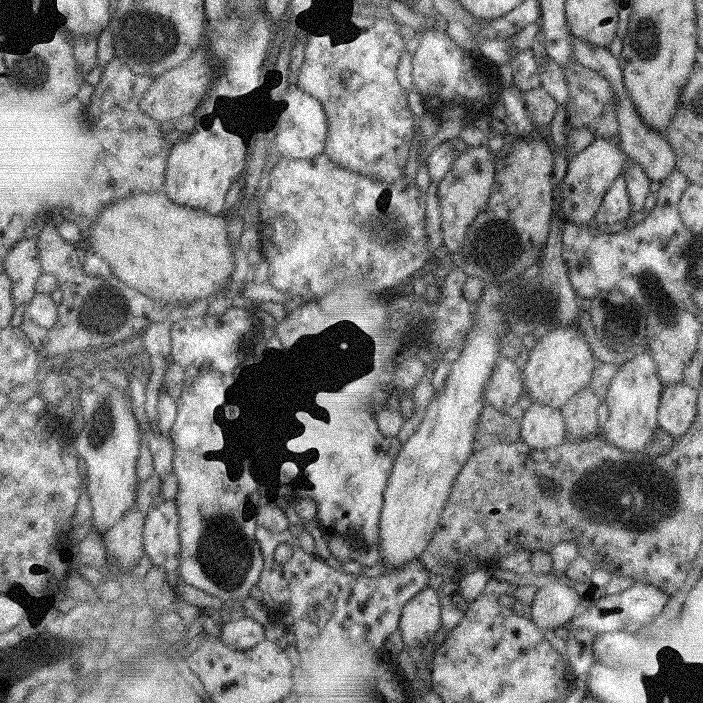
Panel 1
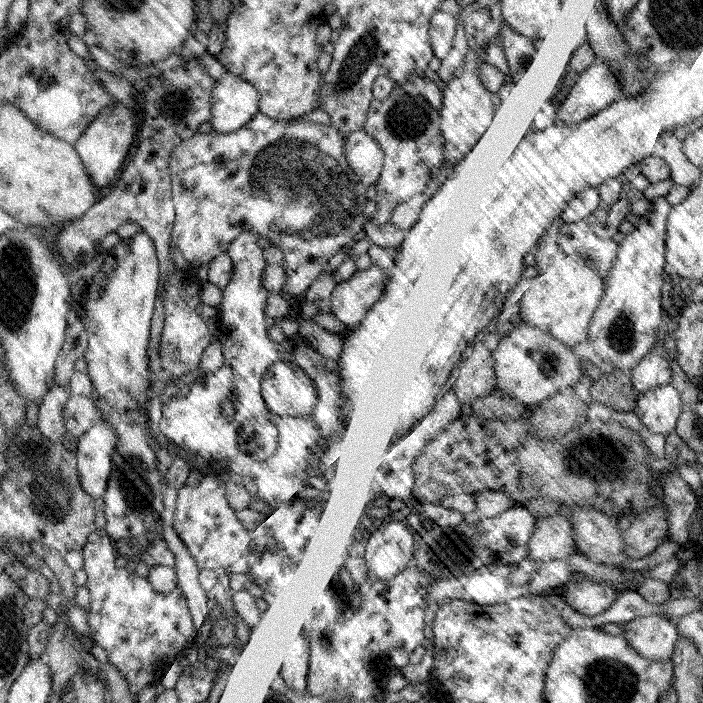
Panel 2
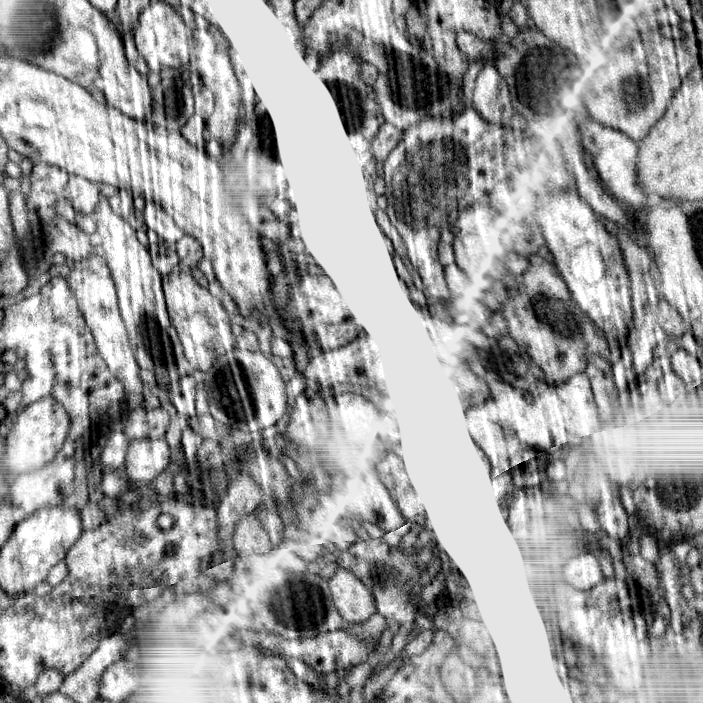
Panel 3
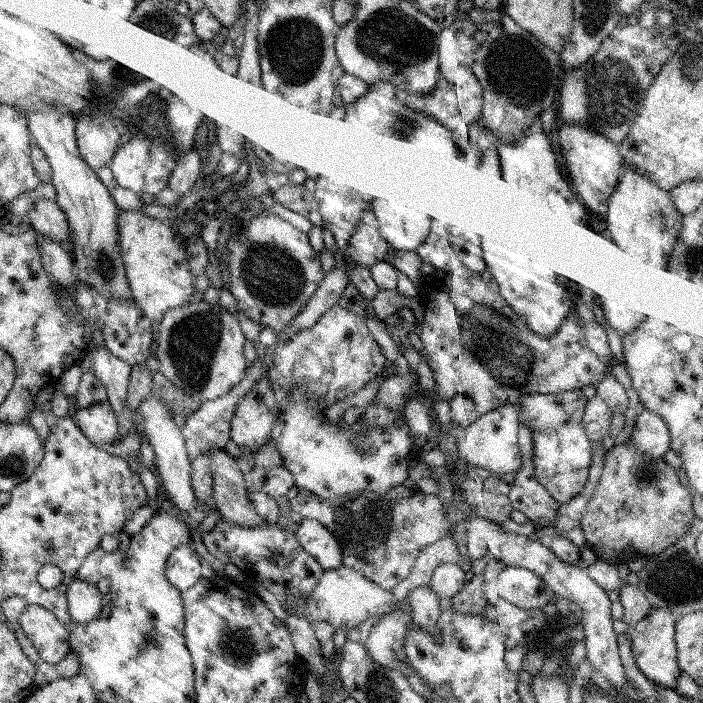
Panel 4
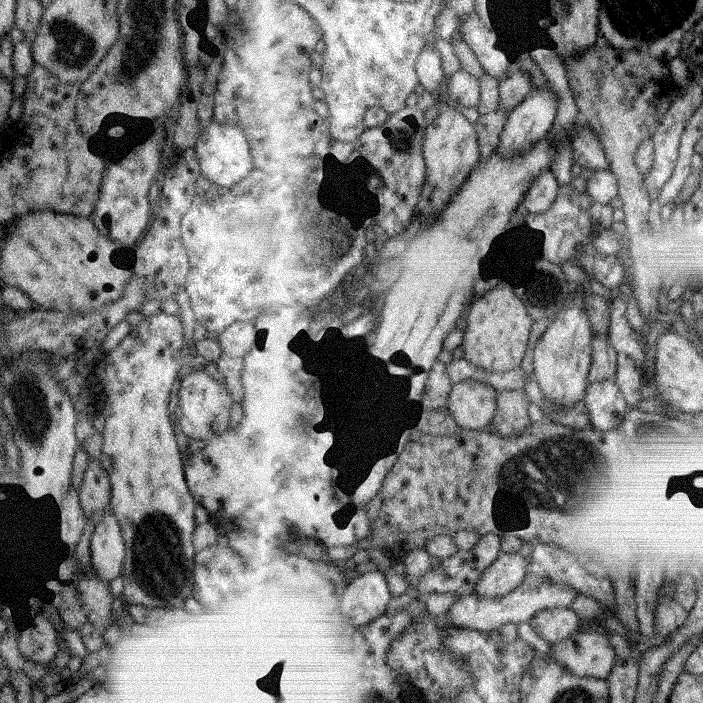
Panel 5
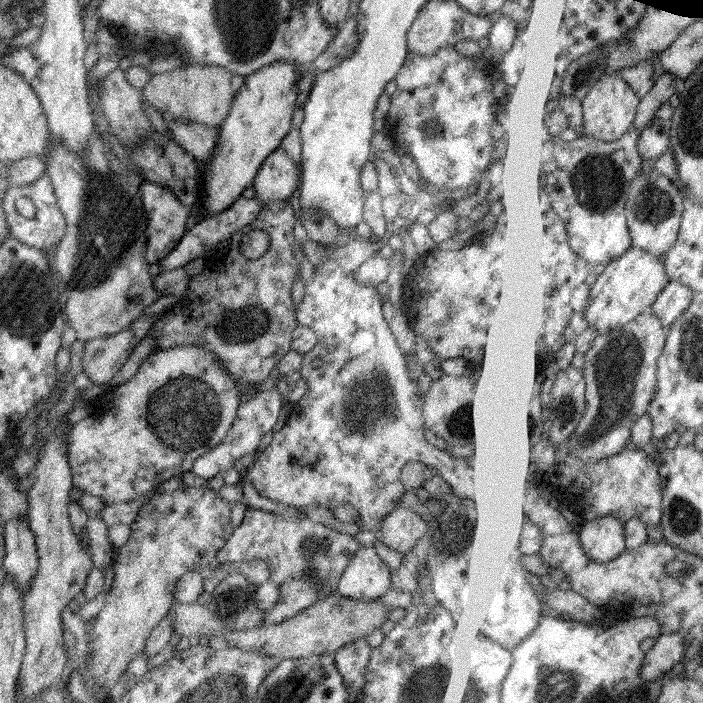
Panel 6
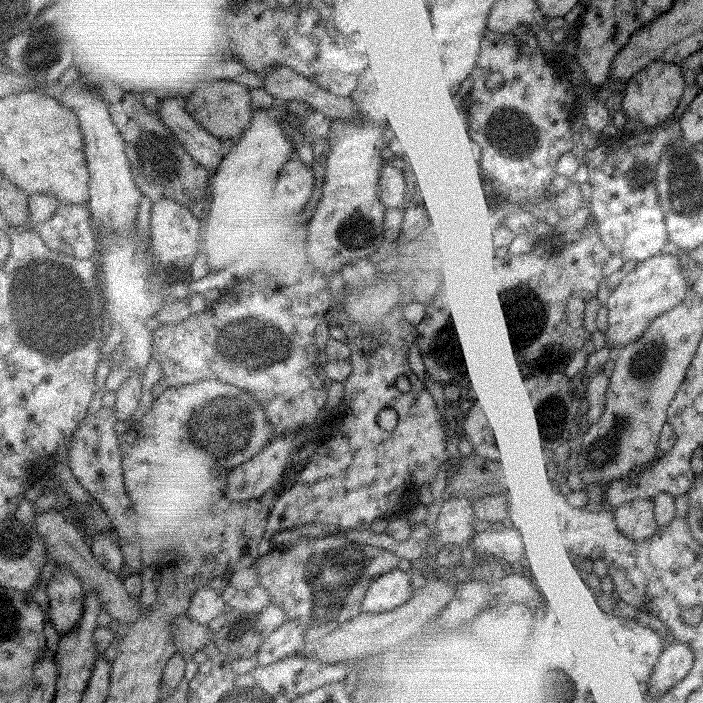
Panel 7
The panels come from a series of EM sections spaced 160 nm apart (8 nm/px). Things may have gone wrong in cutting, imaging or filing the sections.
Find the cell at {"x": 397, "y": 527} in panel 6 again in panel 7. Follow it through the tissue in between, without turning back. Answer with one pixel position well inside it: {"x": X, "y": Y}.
{"x": 455, "y": 526}

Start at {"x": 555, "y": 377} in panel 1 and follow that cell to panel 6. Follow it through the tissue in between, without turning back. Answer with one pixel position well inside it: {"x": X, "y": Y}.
{"x": 626, "y": 289}

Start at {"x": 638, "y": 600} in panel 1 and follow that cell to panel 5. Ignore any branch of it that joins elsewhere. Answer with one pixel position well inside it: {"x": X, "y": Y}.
{"x": 473, "y": 612}

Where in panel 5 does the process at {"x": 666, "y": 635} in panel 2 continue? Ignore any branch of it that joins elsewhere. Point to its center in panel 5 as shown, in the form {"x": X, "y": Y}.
{"x": 590, "y": 653}

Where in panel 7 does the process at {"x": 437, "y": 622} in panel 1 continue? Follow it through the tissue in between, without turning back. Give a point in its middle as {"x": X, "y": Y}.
{"x": 392, "y": 591}

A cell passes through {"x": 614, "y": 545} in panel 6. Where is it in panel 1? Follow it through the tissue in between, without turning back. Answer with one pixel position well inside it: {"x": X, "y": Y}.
{"x": 679, "y": 407}

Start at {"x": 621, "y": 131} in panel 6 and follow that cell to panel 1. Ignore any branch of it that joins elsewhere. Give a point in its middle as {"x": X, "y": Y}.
{"x": 592, "y": 9}

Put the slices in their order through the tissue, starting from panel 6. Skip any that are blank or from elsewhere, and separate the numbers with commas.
6, 7, 4, 3, 2, 5, 1

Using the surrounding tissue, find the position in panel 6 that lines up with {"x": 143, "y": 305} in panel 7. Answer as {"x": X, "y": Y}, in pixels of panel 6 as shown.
{"x": 116, "y": 291}

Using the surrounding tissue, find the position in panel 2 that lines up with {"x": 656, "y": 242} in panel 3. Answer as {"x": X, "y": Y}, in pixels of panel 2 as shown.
{"x": 71, "y": 253}

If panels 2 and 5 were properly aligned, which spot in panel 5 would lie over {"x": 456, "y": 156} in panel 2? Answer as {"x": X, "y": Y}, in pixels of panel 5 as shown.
{"x": 447, "y": 170}

